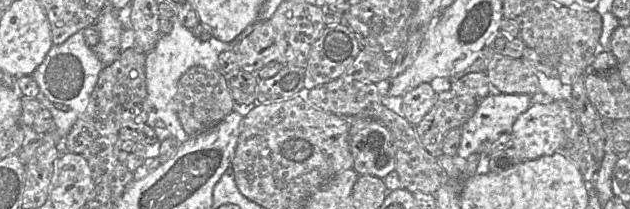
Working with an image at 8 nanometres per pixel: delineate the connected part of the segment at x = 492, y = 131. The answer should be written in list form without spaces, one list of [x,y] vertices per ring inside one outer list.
[[[491,91],[488,96],[481,99],[474,115],[461,128],[462,137],[458,156],[467,159],[470,155],[478,153],[482,157],[489,157],[492,144],[503,133],[511,133],[516,119],[531,106],[530,96]]]

